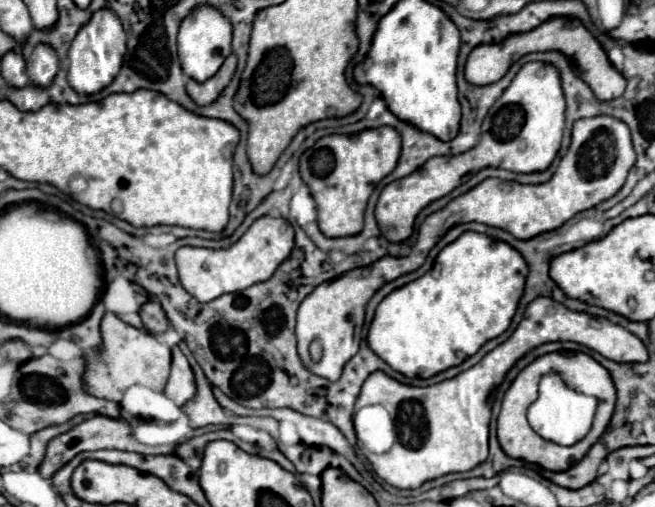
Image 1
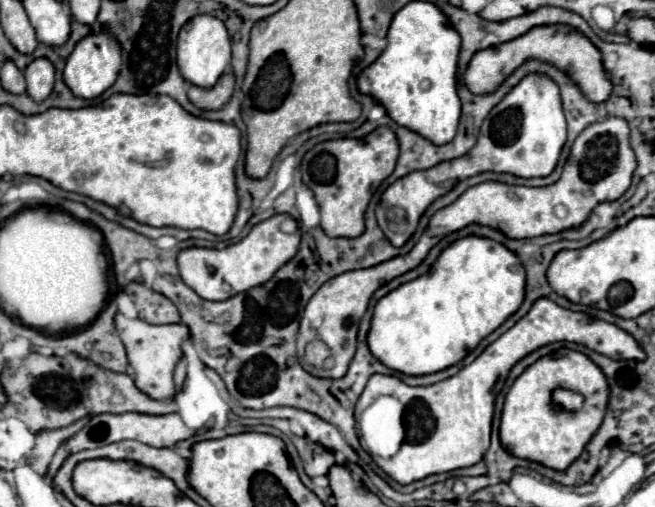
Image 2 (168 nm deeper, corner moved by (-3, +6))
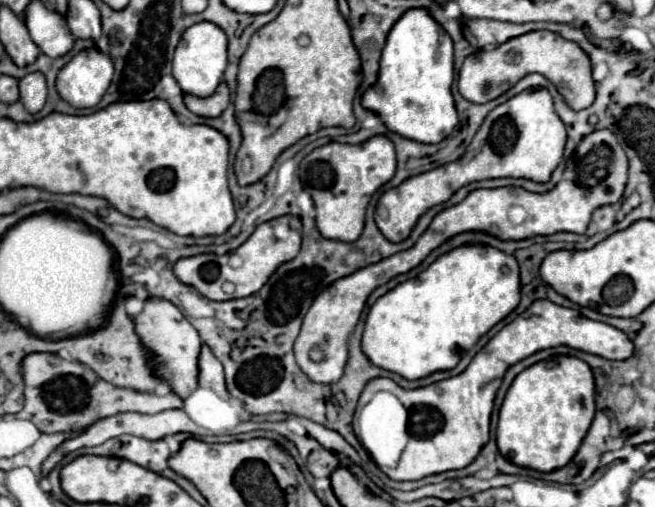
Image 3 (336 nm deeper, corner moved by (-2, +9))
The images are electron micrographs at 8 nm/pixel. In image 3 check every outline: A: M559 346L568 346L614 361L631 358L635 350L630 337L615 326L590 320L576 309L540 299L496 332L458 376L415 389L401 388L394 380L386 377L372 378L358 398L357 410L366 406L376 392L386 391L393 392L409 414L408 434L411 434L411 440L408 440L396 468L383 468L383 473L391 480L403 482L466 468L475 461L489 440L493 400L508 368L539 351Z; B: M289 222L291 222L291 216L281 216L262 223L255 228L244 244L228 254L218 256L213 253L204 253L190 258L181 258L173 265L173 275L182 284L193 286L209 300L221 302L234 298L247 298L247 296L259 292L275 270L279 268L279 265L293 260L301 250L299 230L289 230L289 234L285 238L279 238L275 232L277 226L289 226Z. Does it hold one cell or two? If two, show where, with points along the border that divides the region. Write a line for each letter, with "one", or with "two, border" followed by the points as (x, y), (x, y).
A: one
B: one

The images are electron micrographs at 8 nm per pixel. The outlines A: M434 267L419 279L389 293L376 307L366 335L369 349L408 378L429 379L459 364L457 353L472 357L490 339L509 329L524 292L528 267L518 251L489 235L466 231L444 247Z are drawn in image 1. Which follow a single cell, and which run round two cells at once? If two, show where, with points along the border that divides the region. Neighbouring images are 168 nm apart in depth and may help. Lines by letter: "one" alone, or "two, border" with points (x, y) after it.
A: one

